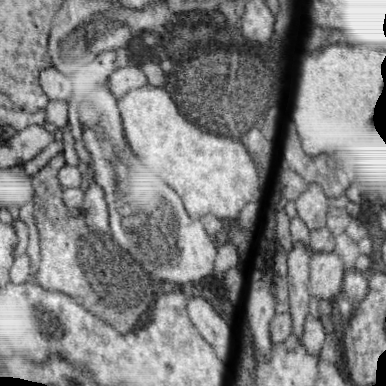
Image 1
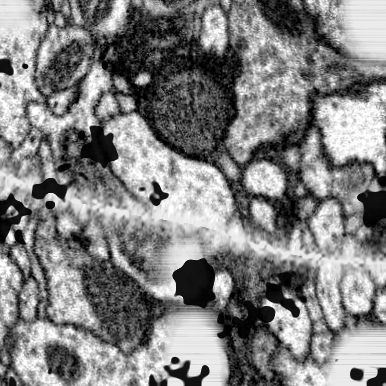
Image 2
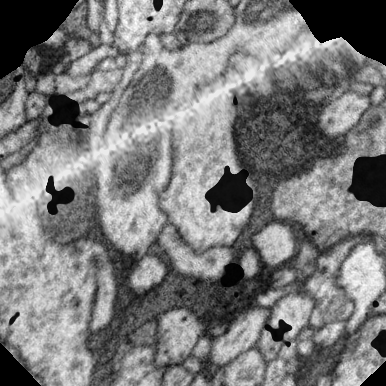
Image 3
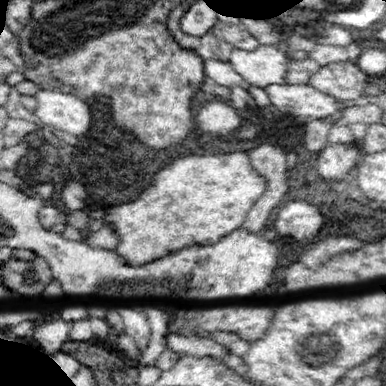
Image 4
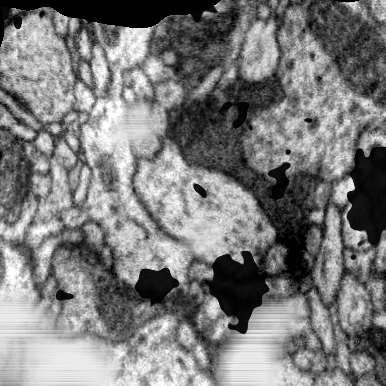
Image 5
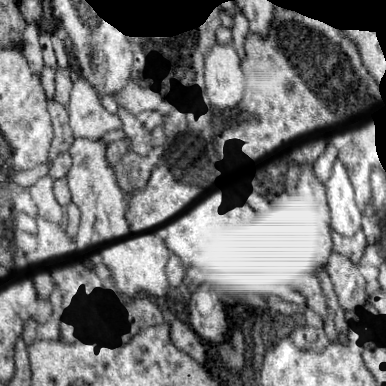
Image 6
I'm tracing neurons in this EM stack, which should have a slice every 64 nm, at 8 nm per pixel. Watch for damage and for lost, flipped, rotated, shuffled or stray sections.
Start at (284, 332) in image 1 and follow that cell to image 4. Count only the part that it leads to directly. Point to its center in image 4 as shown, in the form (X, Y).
(376, 138)

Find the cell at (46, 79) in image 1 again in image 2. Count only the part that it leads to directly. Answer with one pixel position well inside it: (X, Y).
(147, 239)

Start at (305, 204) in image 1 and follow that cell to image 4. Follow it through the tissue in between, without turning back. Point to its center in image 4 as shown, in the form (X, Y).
(268, 64)

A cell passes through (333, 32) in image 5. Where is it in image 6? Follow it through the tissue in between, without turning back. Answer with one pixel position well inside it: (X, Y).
(318, 108)

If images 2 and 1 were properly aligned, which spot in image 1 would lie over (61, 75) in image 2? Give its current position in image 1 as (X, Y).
(81, 50)

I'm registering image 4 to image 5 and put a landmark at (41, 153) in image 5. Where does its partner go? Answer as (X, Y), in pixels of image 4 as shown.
(93, 317)

